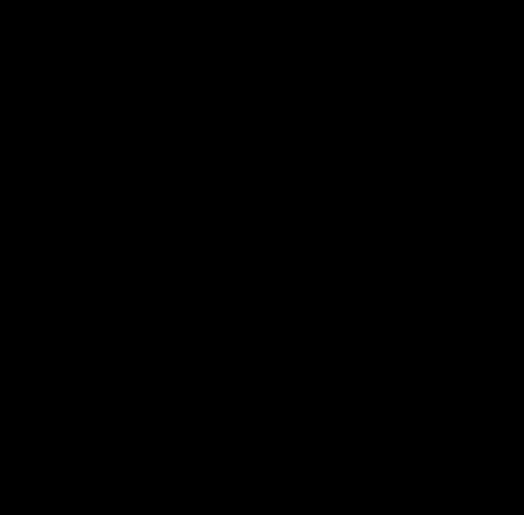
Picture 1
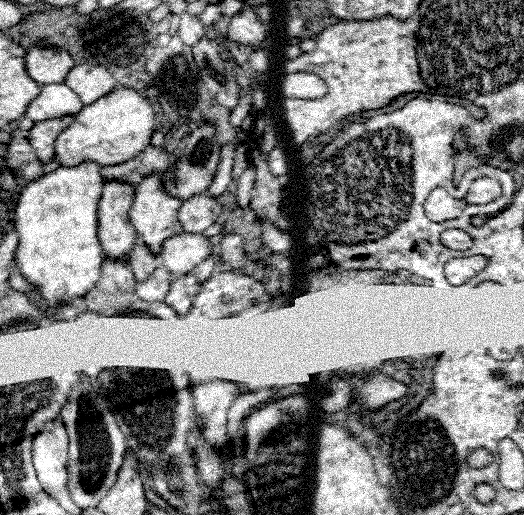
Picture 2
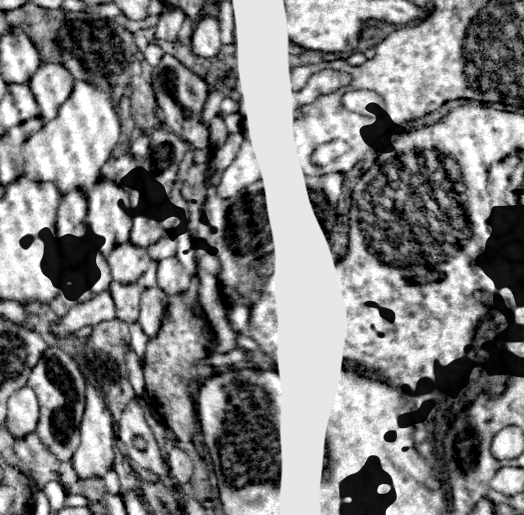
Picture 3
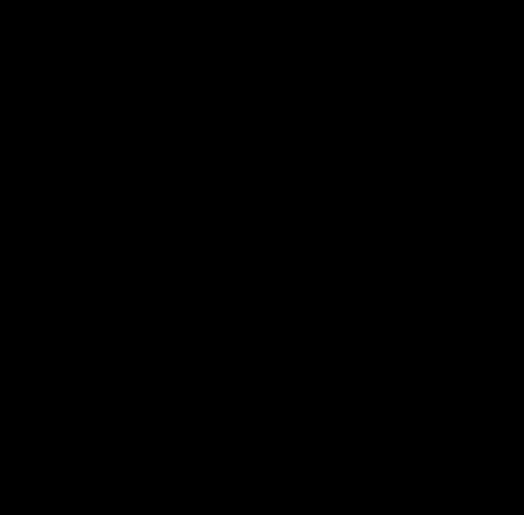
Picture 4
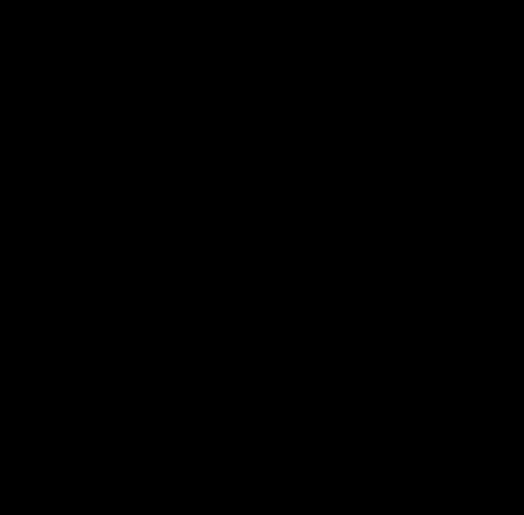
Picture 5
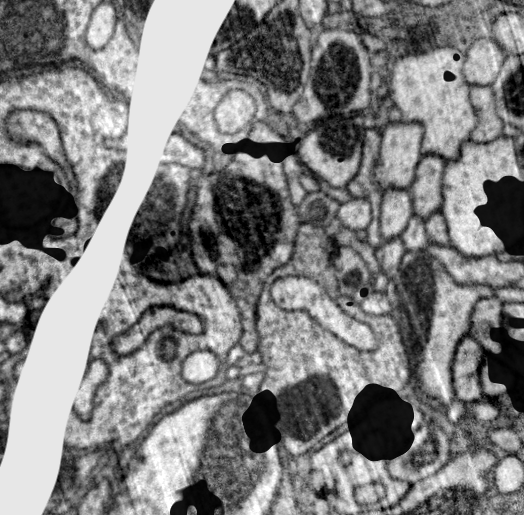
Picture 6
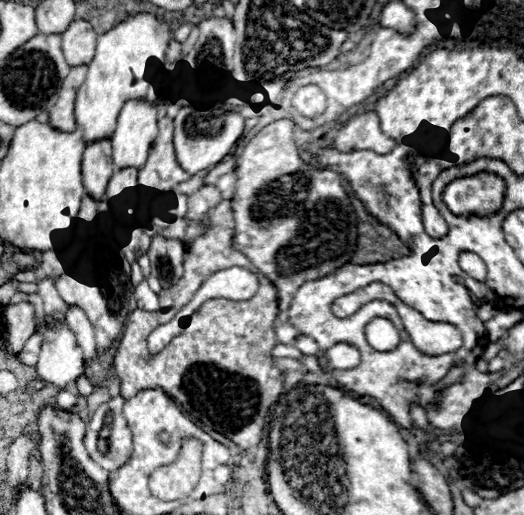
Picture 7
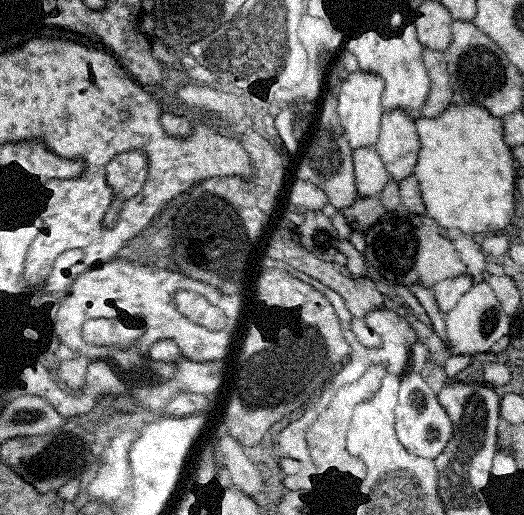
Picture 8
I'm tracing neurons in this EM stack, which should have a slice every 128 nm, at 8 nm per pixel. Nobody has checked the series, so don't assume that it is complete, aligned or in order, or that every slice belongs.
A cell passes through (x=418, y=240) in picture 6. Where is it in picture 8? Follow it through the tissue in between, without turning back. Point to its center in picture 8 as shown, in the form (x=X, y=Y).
(x=390, y=201)

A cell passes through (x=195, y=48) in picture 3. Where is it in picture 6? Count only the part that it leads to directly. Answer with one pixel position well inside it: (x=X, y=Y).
(x=313, y=5)

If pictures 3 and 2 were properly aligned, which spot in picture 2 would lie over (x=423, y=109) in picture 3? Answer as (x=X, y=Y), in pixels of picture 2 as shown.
(x=373, y=95)

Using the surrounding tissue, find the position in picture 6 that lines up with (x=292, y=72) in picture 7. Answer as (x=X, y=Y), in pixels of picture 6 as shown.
(x=255, y=82)

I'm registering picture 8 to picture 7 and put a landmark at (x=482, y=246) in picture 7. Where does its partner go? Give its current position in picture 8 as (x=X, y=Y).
(x=53, y=246)

